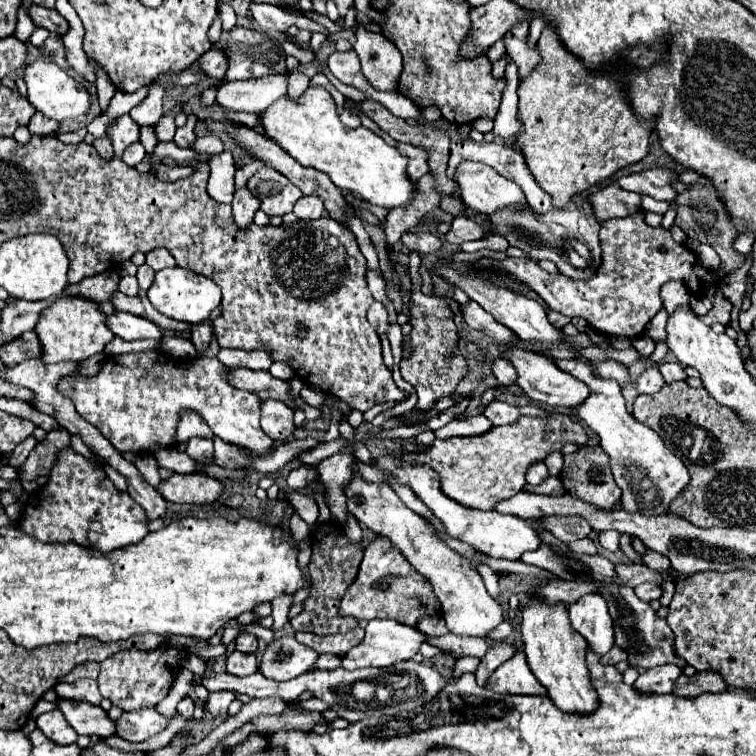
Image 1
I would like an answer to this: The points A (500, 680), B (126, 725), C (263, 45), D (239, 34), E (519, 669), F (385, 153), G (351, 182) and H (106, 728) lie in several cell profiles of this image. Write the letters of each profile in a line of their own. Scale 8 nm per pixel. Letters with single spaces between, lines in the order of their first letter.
A E
B
C D
F G
H

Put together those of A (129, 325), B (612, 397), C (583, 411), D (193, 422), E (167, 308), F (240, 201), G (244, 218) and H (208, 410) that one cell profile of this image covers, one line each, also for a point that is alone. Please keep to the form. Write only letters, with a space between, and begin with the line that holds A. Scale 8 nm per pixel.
A
B C
D
E
F G
H

